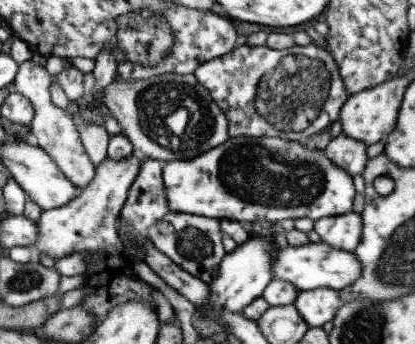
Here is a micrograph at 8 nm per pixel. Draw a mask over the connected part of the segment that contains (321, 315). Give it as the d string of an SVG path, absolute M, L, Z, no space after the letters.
M330 288L300 291L294 300L294 305L309 328L319 328L332 321L342 303L340 292Z

